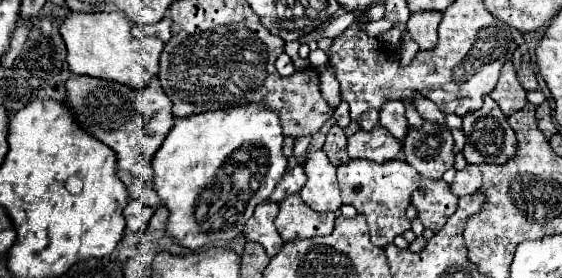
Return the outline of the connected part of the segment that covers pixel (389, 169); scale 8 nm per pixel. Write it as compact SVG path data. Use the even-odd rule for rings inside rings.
M354 159L338 167L338 183L342 189L344 203L356 207L370 227L370 239L378 247L386 247L396 235L410 229L410 219L406 217L406 207L412 201L412 193L420 187L420 175L406 161L386 161L374 163L368 159Z

